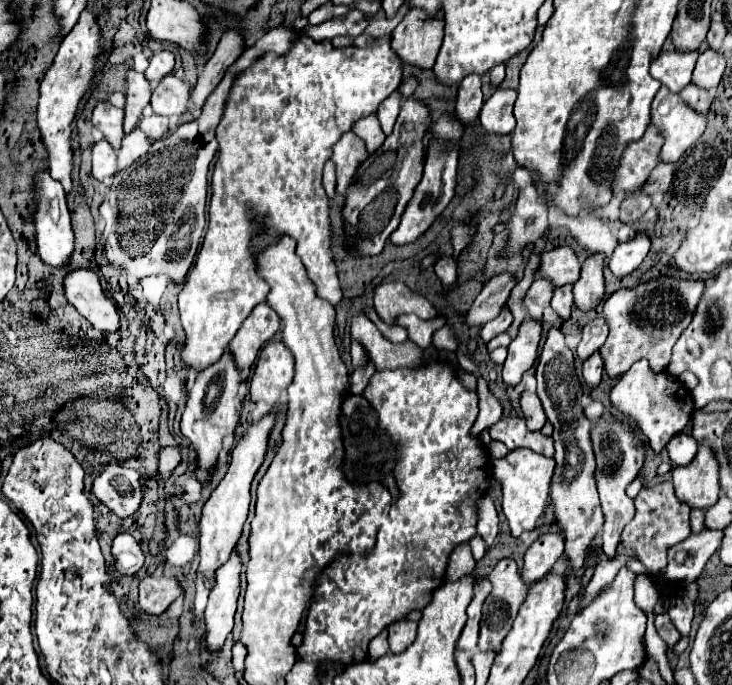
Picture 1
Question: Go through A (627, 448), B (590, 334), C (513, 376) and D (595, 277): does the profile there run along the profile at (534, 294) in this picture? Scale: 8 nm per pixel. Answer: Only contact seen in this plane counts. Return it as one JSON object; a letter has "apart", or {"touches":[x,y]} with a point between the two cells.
{"A":"apart","B":"apart","C":{"touches":[533,319]},"D":"apart"}

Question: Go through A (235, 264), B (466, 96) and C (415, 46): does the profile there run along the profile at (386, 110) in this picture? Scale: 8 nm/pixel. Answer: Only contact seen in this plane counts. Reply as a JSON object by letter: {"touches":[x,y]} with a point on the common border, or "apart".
{"A":{"touches":[385,98]},"B":"apart","C":"apart"}

